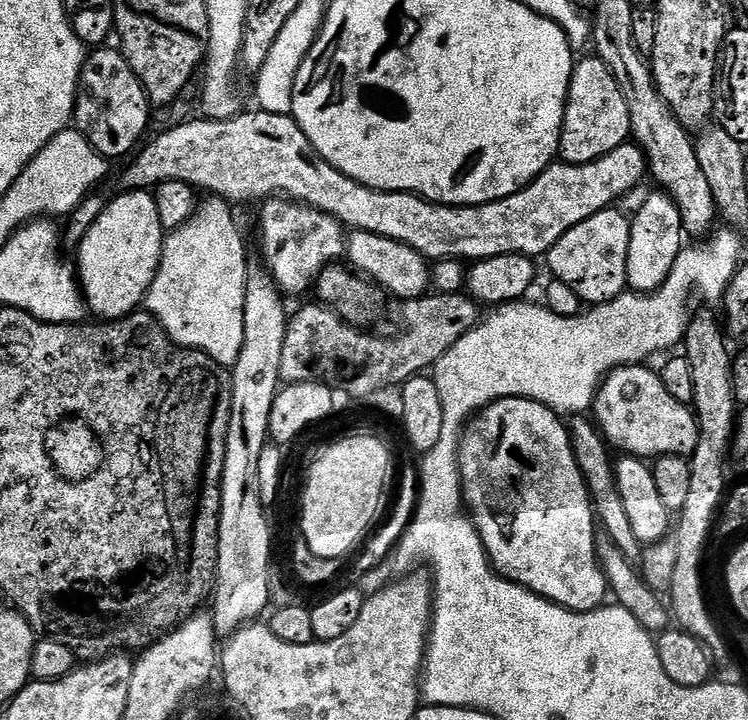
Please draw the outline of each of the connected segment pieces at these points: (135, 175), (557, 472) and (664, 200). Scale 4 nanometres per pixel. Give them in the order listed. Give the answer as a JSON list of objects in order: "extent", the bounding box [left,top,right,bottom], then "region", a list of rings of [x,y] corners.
[{"extent":[119,110,646,262],"region":[[[244,110],[229,120],[203,119],[188,118],[183,122],[173,123],[173,128],[158,133],[152,141],[149,139],[127,161],[129,164],[120,176],[119,187],[124,190],[152,190],[167,180],[181,180],[197,190],[204,190],[203,193],[219,196],[236,206],[248,204],[251,200],[264,202],[269,198],[287,198],[330,214],[340,221],[345,229],[378,234],[382,238],[402,242],[418,250],[418,254],[432,262],[457,258],[464,262],[475,262],[502,254],[543,257],[554,246],[554,242],[558,242],[558,238],[566,234],[566,230],[578,226],[578,222],[586,222],[586,218],[598,214],[604,208],[613,207],[619,196],[624,196],[631,188],[638,187],[640,179],[646,176],[644,151],[640,149],[639,144],[629,142],[589,164],[553,162],[538,179],[527,184],[522,191],[489,204],[433,204],[430,200],[423,200],[421,196],[413,196],[411,192],[379,192],[376,188],[367,188],[365,184],[359,184],[357,180],[342,174],[317,154],[304,131],[291,116]]]},{"extent":[458,396,609,612],"region":[[[511,396],[495,400],[481,408],[467,424],[464,425],[461,434],[458,451],[460,454],[460,486],[462,495],[470,513],[473,524],[476,525],[476,533],[484,544],[484,553],[487,554],[493,568],[506,580],[512,580],[515,584],[521,584],[534,594],[538,594],[544,600],[551,600],[553,604],[559,604],[561,608],[569,608],[572,612],[595,612],[605,603],[604,595],[609,595],[609,587],[604,571],[596,557],[596,535],[598,524],[594,519],[592,498],[589,496],[587,482],[584,481],[583,472],[575,460],[572,450],[572,440],[569,437],[569,429],[565,421],[552,409],[533,400],[527,400],[521,396]]]},{"extent":[626,190,686,292],"region":[[[656,190],[653,196],[644,200],[644,205],[631,217],[630,246],[626,250],[626,278],[628,288],[633,292],[657,292],[670,278],[674,262],[681,248],[686,244],[684,223],[680,211],[671,196],[663,190]]]}]

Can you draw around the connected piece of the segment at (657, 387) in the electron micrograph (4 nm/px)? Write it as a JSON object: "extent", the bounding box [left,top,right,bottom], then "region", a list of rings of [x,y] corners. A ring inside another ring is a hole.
{"extent":[594,364,700,458],"region":[[[628,364],[609,372],[596,391],[595,412],[594,420],[604,440],[613,449],[621,448],[621,453],[630,456],[688,458],[698,442],[700,428],[696,425],[695,411],[689,405],[678,402],[663,386],[659,375],[651,372],[648,366]]]}

